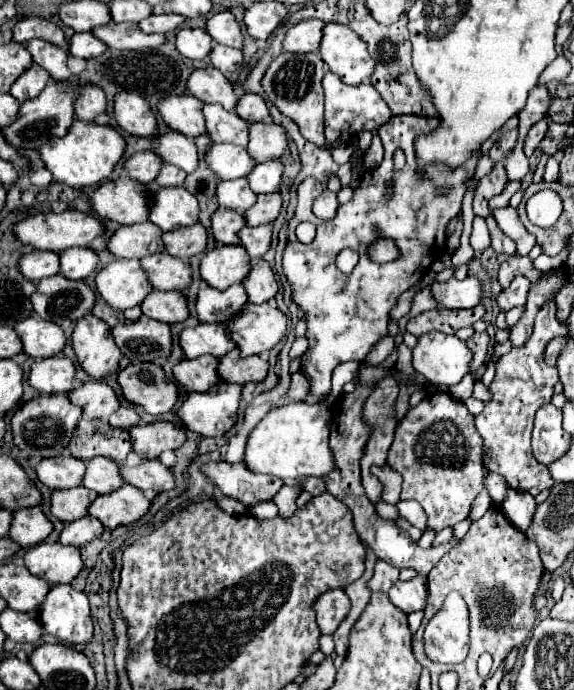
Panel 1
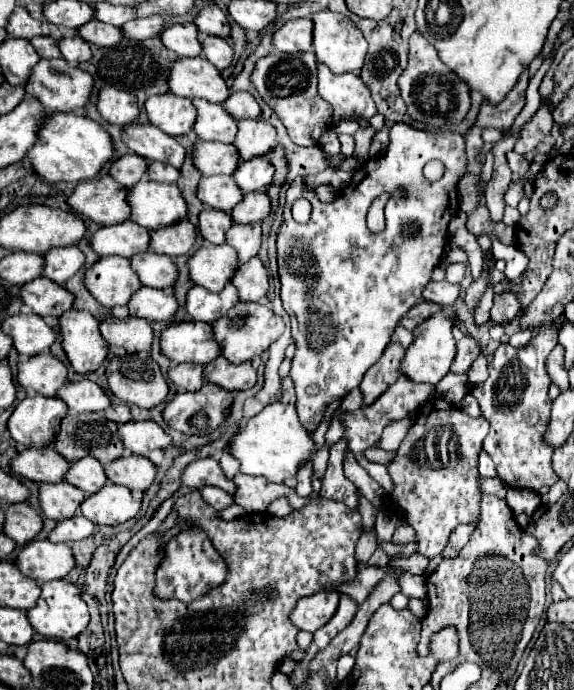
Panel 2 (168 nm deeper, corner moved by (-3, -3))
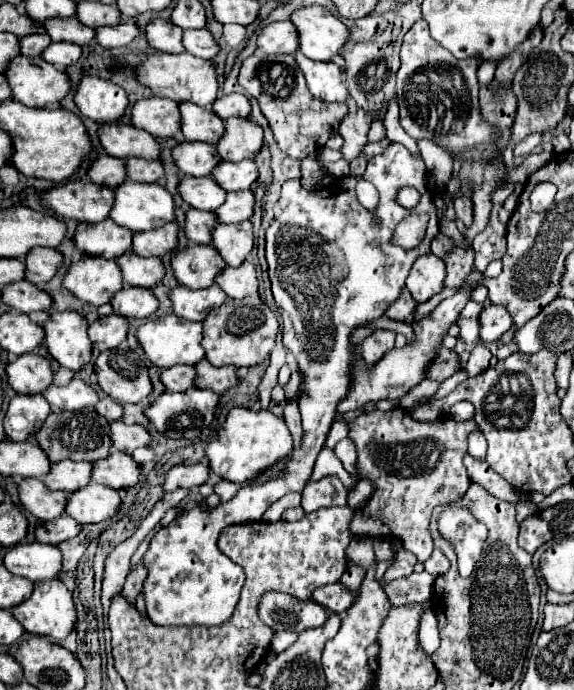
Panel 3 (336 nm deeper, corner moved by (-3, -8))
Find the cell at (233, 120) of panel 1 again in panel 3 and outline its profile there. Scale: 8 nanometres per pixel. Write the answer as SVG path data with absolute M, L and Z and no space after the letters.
M180 104L182 112L182 136L188 142L218 144L224 136L224 122L210 110L196 104Z

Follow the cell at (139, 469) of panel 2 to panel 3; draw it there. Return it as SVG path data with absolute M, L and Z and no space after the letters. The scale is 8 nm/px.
M112 448L110 454L112 456L108 456L106 460L94 464L92 482L104 484L114 490L136 486L140 480L140 466L134 462L134 458L124 452L118 452L116 448Z

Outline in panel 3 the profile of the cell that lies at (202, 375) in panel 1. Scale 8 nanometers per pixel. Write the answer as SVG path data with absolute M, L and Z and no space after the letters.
M174 366L162 370L160 380L168 392L186 392L188 388L194 388L194 376L196 376L194 366Z

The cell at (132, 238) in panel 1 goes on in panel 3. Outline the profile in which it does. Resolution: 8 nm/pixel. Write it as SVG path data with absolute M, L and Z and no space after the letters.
M108 218L96 224L78 224L74 244L82 254L114 260L132 250L132 236L134 234L128 228L120 228Z

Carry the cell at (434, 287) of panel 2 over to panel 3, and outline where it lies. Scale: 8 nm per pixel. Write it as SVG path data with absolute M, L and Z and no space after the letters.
M426 254L414 262L410 276L406 278L406 288L416 302L426 302L444 290L446 266L434 254Z

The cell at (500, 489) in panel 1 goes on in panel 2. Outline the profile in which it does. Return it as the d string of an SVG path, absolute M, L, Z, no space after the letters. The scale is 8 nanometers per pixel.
M484 449L480 451L478 459L480 459L480 473L482 473L484 477L496 477L494 463L492 463L492 459L490 459L490 457L486 457L486 455L484 455Z

